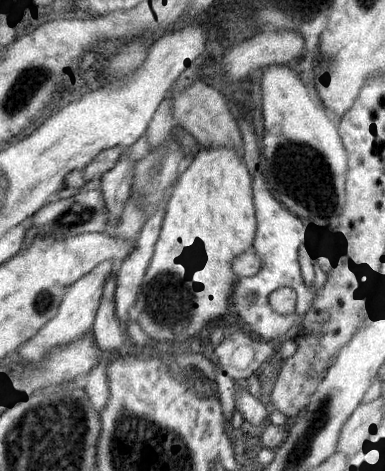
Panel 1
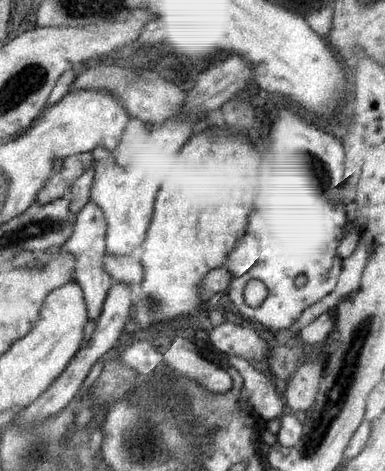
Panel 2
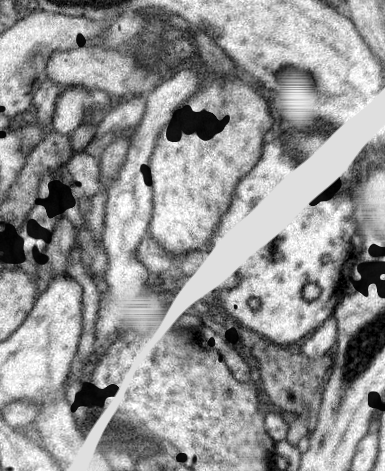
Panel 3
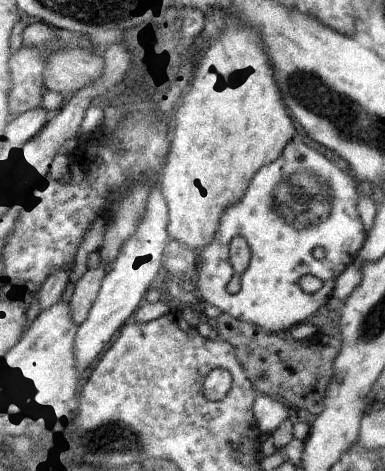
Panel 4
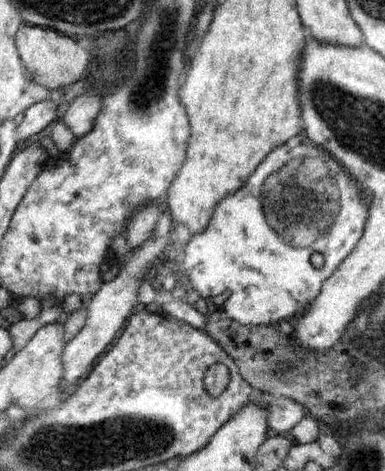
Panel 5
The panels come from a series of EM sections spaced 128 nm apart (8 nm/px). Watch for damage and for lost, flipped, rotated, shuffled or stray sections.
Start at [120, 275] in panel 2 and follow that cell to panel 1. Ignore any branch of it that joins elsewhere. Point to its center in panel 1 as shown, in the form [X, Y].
[15, 303]

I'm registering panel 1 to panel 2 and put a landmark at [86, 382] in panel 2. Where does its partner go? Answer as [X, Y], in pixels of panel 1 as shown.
[100, 376]

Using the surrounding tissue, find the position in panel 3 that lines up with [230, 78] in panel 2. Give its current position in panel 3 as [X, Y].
[223, 65]

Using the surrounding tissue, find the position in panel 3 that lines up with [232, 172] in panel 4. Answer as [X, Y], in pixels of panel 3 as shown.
[213, 166]

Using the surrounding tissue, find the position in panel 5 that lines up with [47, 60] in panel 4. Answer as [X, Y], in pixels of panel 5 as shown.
[48, 63]

